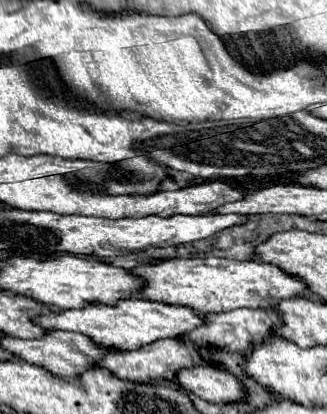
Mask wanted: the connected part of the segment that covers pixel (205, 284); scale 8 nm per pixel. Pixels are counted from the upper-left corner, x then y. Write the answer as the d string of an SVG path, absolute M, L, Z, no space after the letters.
M192 258L192 260L166 260L162 264L148 264L134 268L138 276L146 280L142 290L144 298L188 306L200 314L230 312L236 308L276 308L276 302L284 298L302 298L308 294L302 278L284 274L278 266L256 260L230 260L230 258Z

